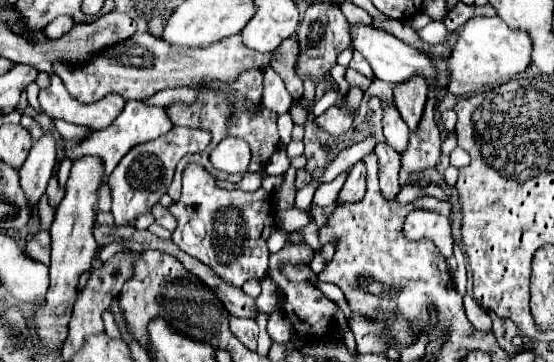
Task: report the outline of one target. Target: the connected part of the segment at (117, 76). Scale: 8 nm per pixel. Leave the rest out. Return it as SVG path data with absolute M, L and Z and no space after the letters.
M135 33L125 43L117 43L117 47L109 47L105 55L97 55L93 63L81 67L83 71L73 71L69 67L57 67L57 75L65 84L70 95L82 103L93 103L111 93L123 95L127 101L141 101L145 97L155 95L165 87L189 87L207 83L213 79L229 81L235 79L241 71L247 69L267 69L271 55L261 55L257 51L249 51L241 43L241 35L233 35L211 47L177 47L169 45L163 39L157 39L149 33Z

